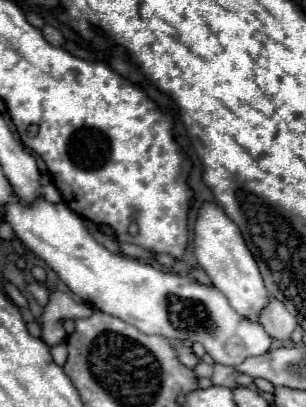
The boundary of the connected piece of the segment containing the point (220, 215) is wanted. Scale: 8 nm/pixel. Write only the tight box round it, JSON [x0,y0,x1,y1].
[194,202,268,320]

